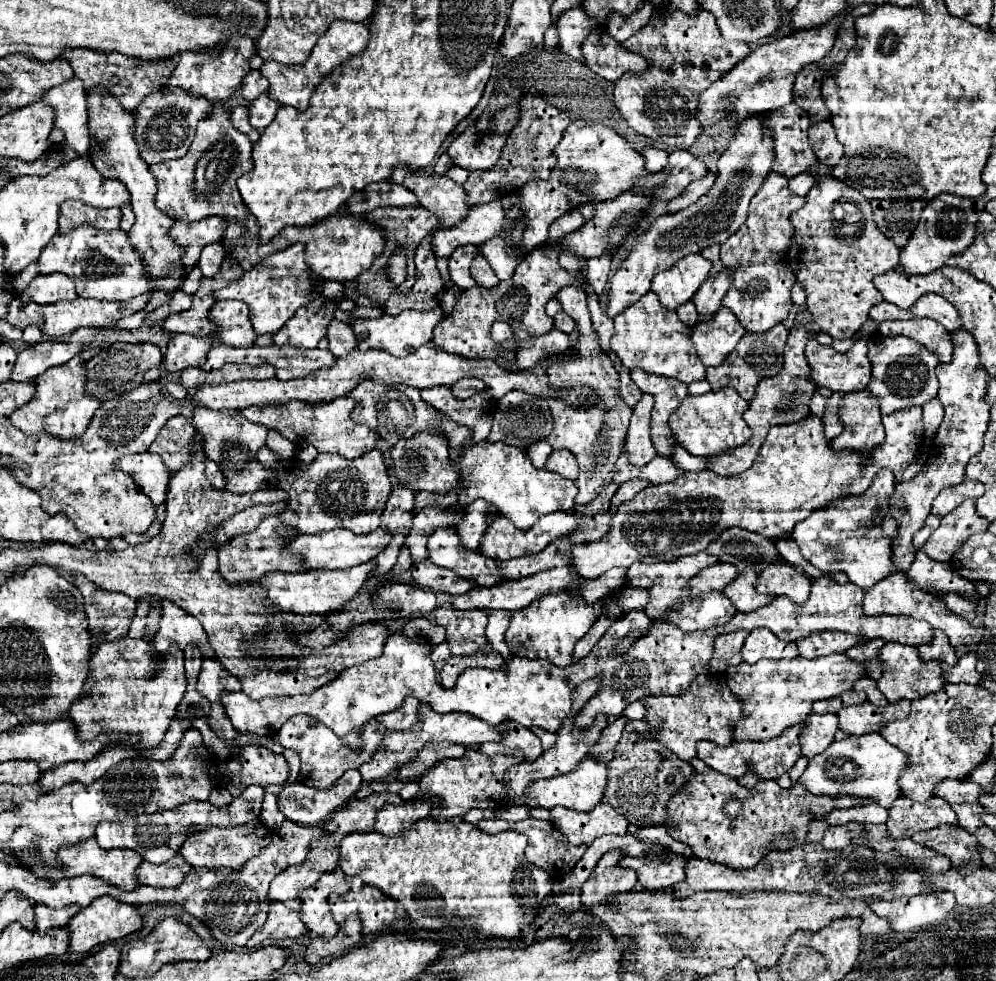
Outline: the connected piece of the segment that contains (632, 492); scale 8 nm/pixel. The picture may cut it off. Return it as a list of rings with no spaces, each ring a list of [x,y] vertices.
[[[633,479],[633,481],[627,481],[627,483],[623,483],[619,489],[617,489],[617,493],[613,495],[613,505],[623,505],[623,503],[627,503],[627,501],[631,501],[639,491],[643,491],[645,487],[649,487],[649,481],[641,481],[641,479]]]

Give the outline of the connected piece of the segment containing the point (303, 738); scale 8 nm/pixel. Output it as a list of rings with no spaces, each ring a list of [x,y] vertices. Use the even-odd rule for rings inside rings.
[[[291,717],[283,729],[277,733],[279,743],[287,749],[295,749],[297,755],[301,757],[301,771],[299,771],[299,781],[315,787],[315,789],[329,789],[347,769],[357,769],[365,761],[369,761],[371,753],[377,749],[381,735],[385,733],[385,727],[379,721],[369,721],[369,725],[363,725],[361,729],[361,739],[365,741],[365,749],[361,753],[351,753],[351,749],[345,749],[339,741],[339,737],[325,725],[321,725],[313,717]]]

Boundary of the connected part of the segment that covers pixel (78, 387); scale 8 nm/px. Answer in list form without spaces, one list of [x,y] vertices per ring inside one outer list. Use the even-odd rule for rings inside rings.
[[[75,355],[61,367],[45,371],[45,377],[35,379],[35,397],[9,415],[13,425],[25,433],[53,433],[55,437],[79,437],[89,425],[89,417],[99,409],[101,401],[87,393],[85,361]]]

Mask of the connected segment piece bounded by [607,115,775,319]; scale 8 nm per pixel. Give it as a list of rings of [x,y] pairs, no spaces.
[[[751,115],[743,119],[737,125],[733,141],[729,143],[727,151],[717,161],[715,185],[689,209],[655,219],[653,225],[633,243],[629,257],[623,261],[623,265],[617,269],[617,273],[609,283],[607,315],[615,319],[623,309],[627,309],[645,293],[649,293],[651,279],[657,273],[673,267],[681,257],[701,253],[703,249],[711,245],[721,245],[725,239],[729,239],[743,225],[749,201],[769,175],[773,159],[775,159],[773,137],[769,129],[763,127],[761,115]]]

